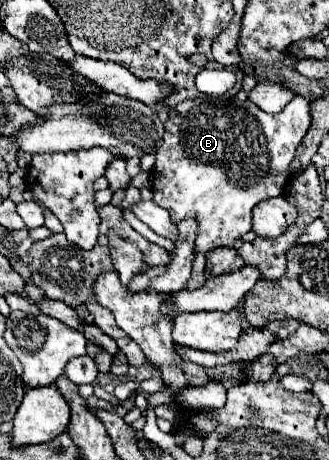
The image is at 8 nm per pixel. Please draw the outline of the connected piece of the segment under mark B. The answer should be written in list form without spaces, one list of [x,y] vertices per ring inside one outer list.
[[[296,95],[280,113],[274,113],[274,115],[268,115],[264,113],[262,109],[258,109],[252,101],[238,101],[238,99],[226,99],[226,97],[196,97],[196,99],[186,99],[182,103],[178,103],[172,111],[170,111],[170,117],[168,121],[164,123],[166,127],[166,133],[164,133],[164,141],[160,145],[160,149],[156,151],[156,165],[154,165],[154,171],[152,171],[152,193],[154,193],[154,203],[158,203],[160,207],[164,207],[170,217],[172,217],[172,223],[178,225],[180,221],[184,219],[194,219],[198,223],[198,237],[196,237],[196,245],[194,245],[194,253],[208,253],[212,249],[218,249],[218,247],[234,247],[234,241],[238,241],[244,233],[248,233],[252,229],[252,209],[256,207],[256,203],[260,203],[262,199],[270,199],[270,197],[278,197],[282,195],[284,191],[284,185],[288,181],[288,167],[290,167],[290,161],[294,159],[294,153],[302,141],[302,137],[306,135],[308,127],[310,127],[310,101],[306,101],[304,97]]]

